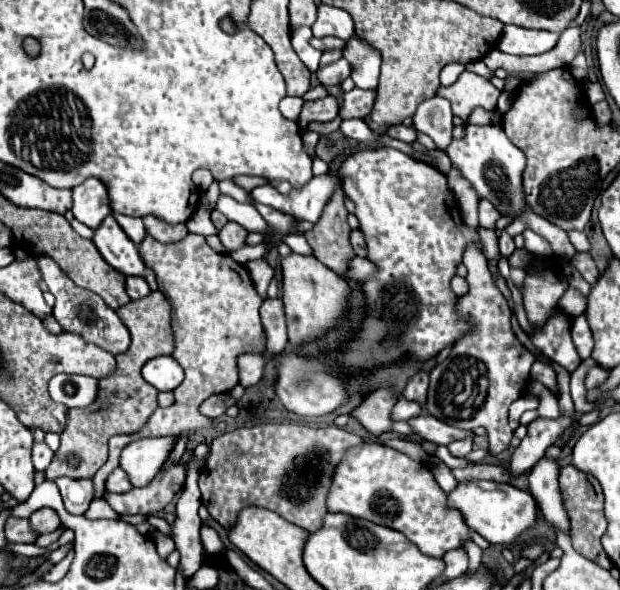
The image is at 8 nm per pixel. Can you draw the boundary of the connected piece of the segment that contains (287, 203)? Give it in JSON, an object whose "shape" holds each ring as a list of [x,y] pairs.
{"shape":[[[326,173],[310,179],[300,189],[292,189],[288,195],[278,193],[272,185],[256,187],[251,195],[258,203],[270,205],[280,213],[290,215],[296,221],[316,223],[318,215],[322,213],[322,207],[326,205],[326,199],[330,199],[332,189],[334,189],[334,177]]]}

